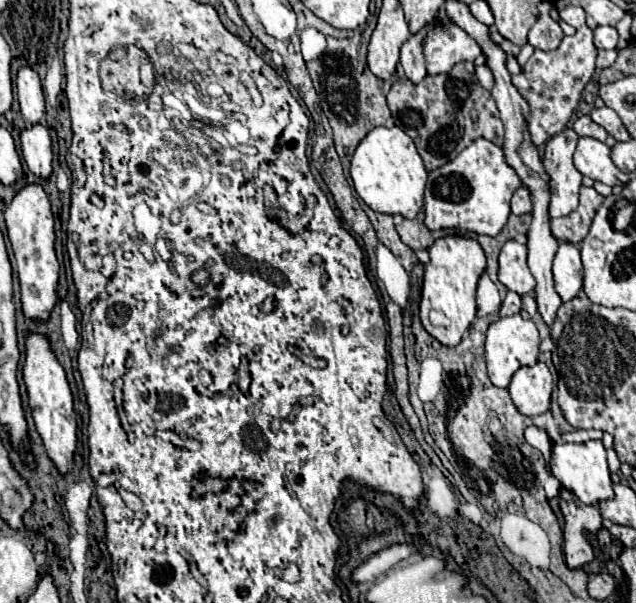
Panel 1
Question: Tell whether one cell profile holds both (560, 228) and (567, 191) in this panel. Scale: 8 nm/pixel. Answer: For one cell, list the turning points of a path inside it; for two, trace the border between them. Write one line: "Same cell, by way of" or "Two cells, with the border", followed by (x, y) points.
Two cells, with the border (550, 218), (564, 217), (565, 215), (569, 215), (569, 213), (575, 211), (575, 209), (577, 209), (580, 203), (580, 188), (582, 186)

